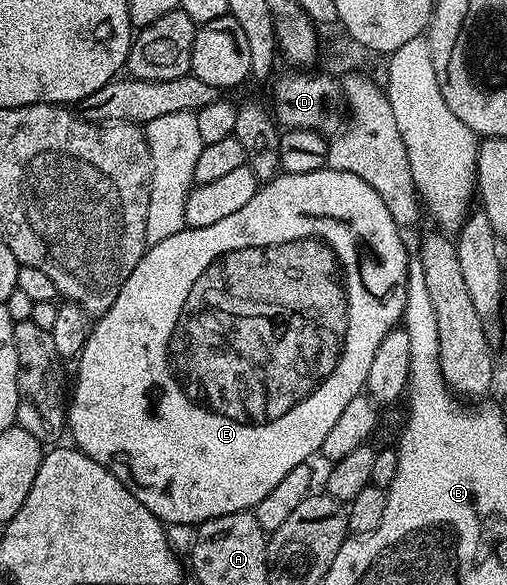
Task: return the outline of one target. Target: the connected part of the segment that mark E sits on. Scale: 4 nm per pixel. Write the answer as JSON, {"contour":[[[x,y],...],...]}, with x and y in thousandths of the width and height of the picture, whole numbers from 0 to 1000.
{"contour":[[[635,285],[604,296],[556,294],[540,303],[536,309],[521,311],[509,321],[505,333],[487,347],[479,347],[479,354],[471,354],[471,361],[456,361],[456,368],[448,368],[448,374],[432,374],[432,381],[416,381],[398,391],[367,388],[361,395],[337,402],[337,409],[321,409],[321,415],[292,421],[286,434],[274,443],[266,463],[258,463],[250,484],[243,484],[235,504],[227,504],[227,518],[219,518],[215,530],[201,542],[193,542],[181,550],[168,579],[168,591],[160,597],[158,610],[150,612],[152,653],[146,658],[142,653],[140,677],[132,685],[132,740],[134,745],[144,745],[142,759],[179,785],[187,785],[187,791],[211,798],[211,805],[219,805],[219,812],[227,812],[227,819],[241,822],[258,839],[258,846],[266,846],[266,853],[274,853],[274,860],[282,860],[282,867],[290,867],[290,874],[298,874],[327,899],[375,897],[375,901],[387,901],[398,891],[424,887],[432,880],[505,872],[509,860],[566,810],[582,798],[604,793],[615,774],[619,778],[631,776],[637,750],[645,750],[645,737],[653,737],[653,730],[661,730],[661,721],[669,718],[669,709],[677,709],[684,689],[692,689],[692,682],[706,679],[720,665],[724,634],[732,634],[732,621],[740,614],[740,600],[748,593],[748,586],[755,586],[755,579],[767,569],[767,564],[797,544],[799,513],[807,496],[811,434],[799,427],[799,412],[791,407],[791,398],[793,393],[779,381],[779,374],[771,374],[771,361],[763,361],[763,347],[755,347],[751,335],[724,313],[716,313],[716,306],[708,306],[708,299],[692,299],[684,292]]]}

